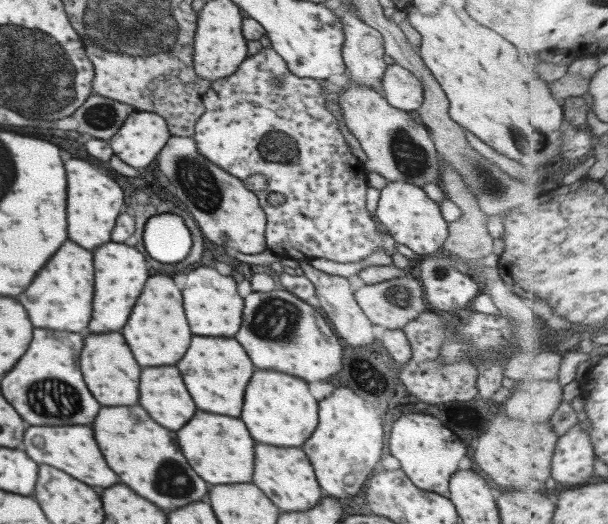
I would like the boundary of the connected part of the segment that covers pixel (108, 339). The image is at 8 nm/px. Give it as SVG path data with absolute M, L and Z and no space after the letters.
M92 333L84 337L80 353L80 371L88 391L100 405L134 405L138 401L140 367L132 359L120 333Z

